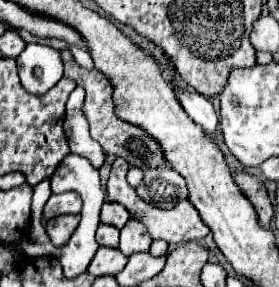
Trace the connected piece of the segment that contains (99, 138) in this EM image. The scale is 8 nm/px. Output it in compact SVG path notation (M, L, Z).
M61 49L59 53L61 53L61 61L65 65L65 77L71 77L77 85L81 85L85 89L83 115L89 121L91 137L103 147L105 155L123 157L131 167L141 167L141 169L149 169L149 165L167 167L167 161L163 157L163 149L159 149L159 143L153 137L147 137L147 133L143 133L143 129L139 129L137 125L131 125L129 121L123 121L117 117L111 81L107 81L107 77L103 77L103 73L99 73L97 69L87 71L87 69L79 67L69 49Z

